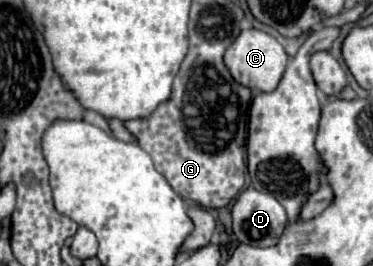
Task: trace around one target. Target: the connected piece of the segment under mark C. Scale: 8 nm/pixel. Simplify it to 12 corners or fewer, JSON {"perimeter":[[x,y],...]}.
{"perimeter":[[242,30],[224,64],[242,86],[272,92],[286,70],[282,44]]}

